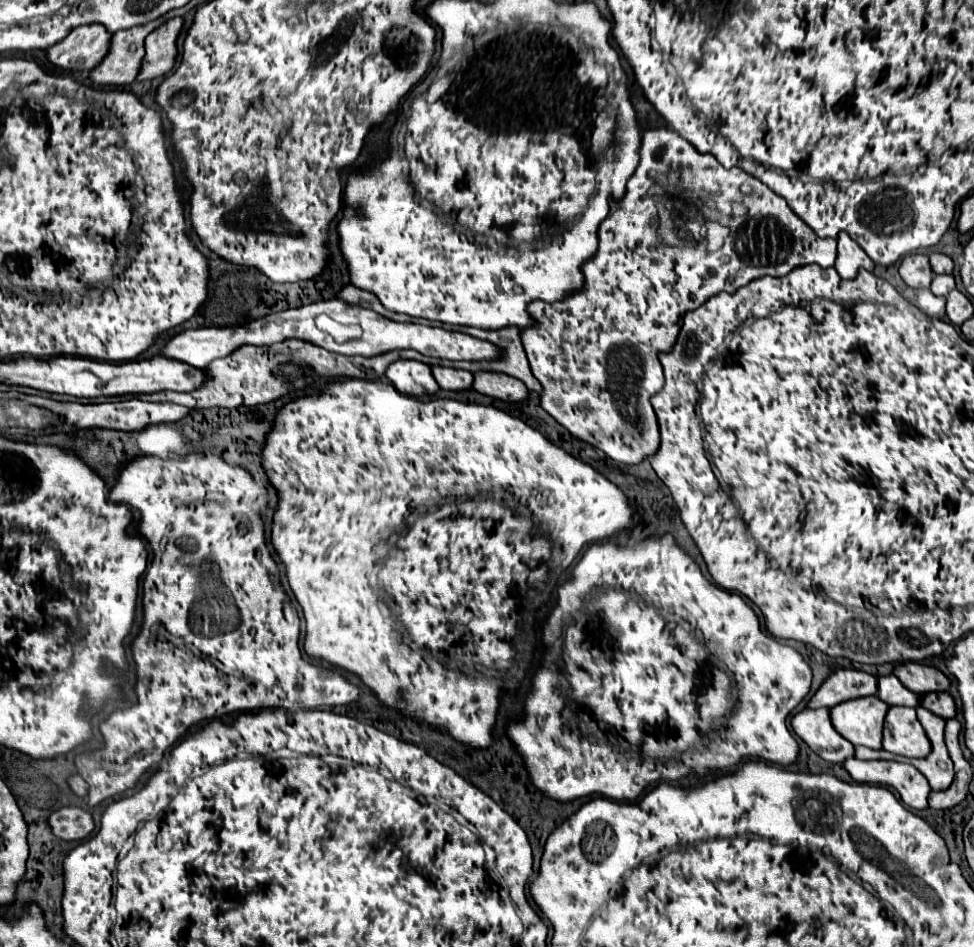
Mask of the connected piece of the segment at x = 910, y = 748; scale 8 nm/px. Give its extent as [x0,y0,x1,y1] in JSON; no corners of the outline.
[882,706,930,758]

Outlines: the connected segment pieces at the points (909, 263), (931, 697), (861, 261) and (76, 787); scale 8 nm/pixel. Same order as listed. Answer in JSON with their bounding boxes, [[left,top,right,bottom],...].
[[898,254,934,288],[920,692,956,718],[834,232,874,280],[68,774,88,796]]

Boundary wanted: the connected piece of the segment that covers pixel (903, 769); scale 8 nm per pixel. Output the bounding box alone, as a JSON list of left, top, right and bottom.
[844,758,930,810]

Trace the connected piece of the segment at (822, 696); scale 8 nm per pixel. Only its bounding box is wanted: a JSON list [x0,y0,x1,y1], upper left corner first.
[808,670,876,708]

